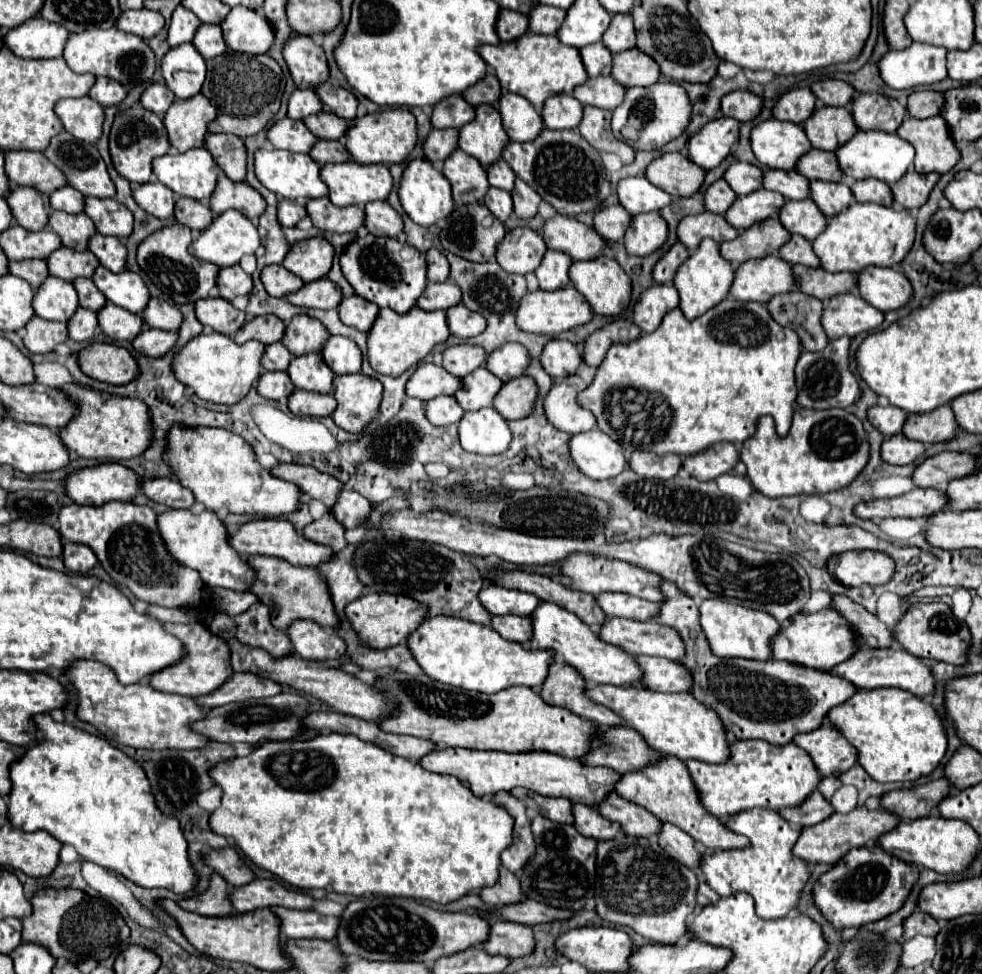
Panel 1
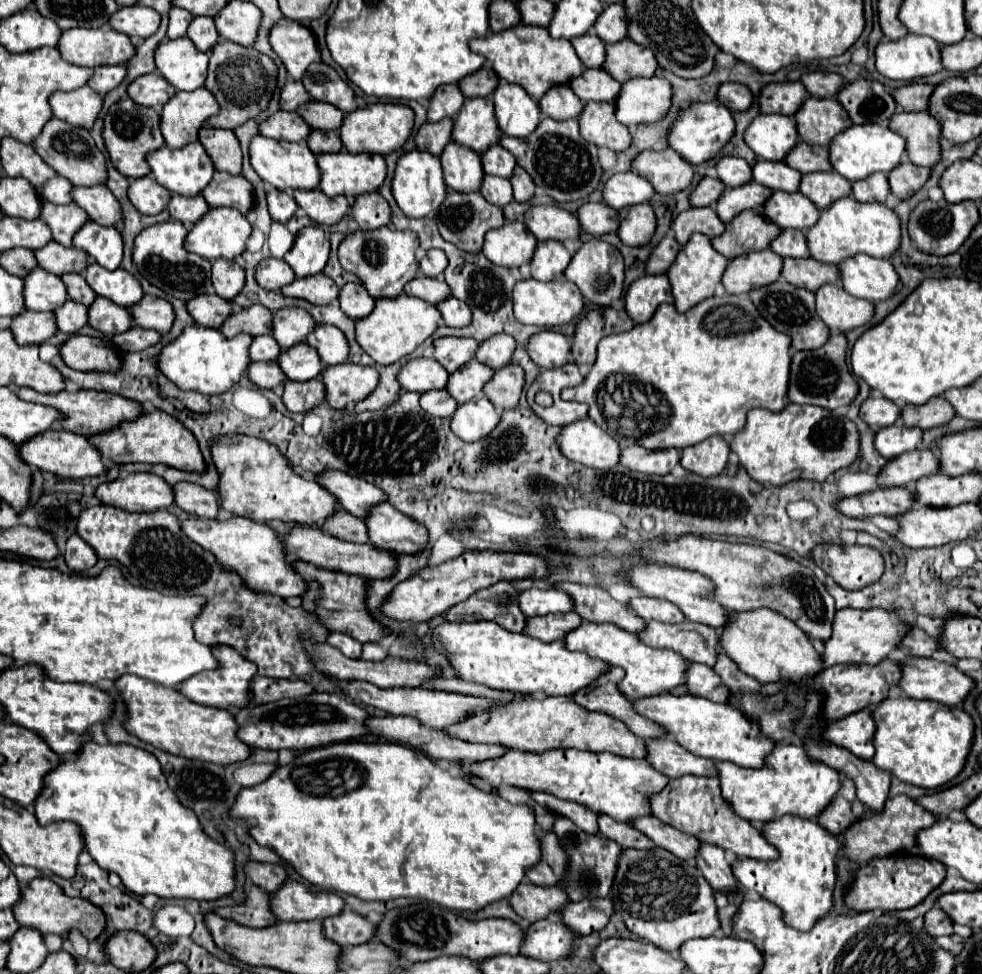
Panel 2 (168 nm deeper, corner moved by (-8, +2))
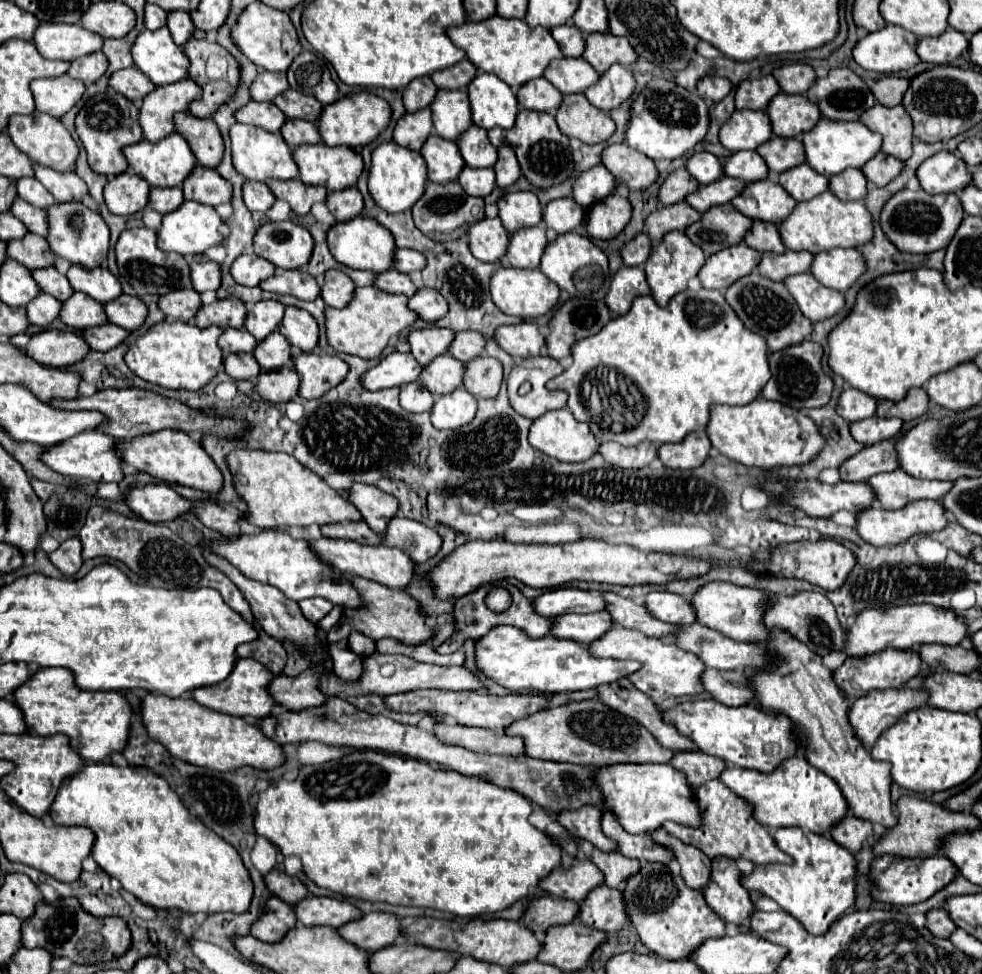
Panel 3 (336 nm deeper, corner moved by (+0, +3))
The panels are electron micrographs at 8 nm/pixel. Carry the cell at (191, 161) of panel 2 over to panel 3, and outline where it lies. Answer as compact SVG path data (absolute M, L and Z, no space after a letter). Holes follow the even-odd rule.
M172 133L156 143L150 143L146 139L142 139L136 145L128 145L122 149L128 167L140 175L150 187L180 187L182 181L188 177L188 173L192 171L192 167L196 165L196 159L188 147L188 143L184 141L182 135Z

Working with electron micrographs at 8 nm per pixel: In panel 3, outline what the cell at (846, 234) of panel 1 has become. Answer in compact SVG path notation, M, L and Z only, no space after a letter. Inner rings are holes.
M824 191L810 201L796 203L792 213L778 225L778 231L788 249L810 251L812 255L834 247L856 247L860 243L868 243L874 235L872 217L864 201L840 201L830 191Z

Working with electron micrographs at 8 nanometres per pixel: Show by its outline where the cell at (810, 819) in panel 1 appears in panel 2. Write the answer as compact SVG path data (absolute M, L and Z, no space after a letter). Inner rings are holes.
M836 796L828 808L824 808L818 816L816 816L816 822L820 826L824 826L824 830L828 830L832 836L840 834L842 830L846 830L852 822L856 820L856 816L852 814L852 808L850 808L850 802L844 800L842 796Z

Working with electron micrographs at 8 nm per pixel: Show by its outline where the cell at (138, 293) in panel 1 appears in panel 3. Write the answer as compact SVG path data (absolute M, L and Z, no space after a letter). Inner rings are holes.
M70 265L66 277L74 291L82 291L98 303L108 303L108 299L116 299L116 295L122 293L118 279L106 267L88 269L82 265Z

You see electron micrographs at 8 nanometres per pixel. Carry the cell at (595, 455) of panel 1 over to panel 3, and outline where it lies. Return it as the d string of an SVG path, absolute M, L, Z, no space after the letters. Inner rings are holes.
M554 409L554 411L548 411L548 413L540 415L538 419L534 419L530 425L530 431L528 431L528 443L534 449L538 449L558 461L590 459L598 447L598 439L592 435L592 431L586 427L586 423L576 421L568 409Z

